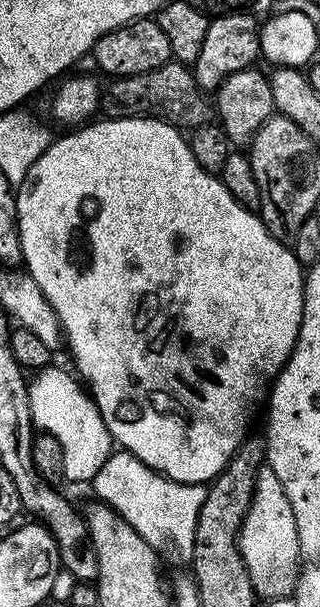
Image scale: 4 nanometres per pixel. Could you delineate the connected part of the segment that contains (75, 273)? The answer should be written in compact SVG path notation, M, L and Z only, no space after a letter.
M91 121L89 124L83 124L77 128L66 132L63 138L55 137L51 141L50 147L32 164L28 176L23 180L21 186L17 187L16 197L18 199L18 227L20 228L20 240L22 241L22 262L28 271L32 280L40 288L40 292L52 304L54 311L58 313L58 319L62 325L65 345L70 345L70 354L74 357L73 369L77 377L83 383L90 382L88 393L94 399L96 408L102 414L104 424L108 428L111 439L118 442L123 451L132 456L136 456L148 468L152 468L157 474L163 474L166 478L171 478L184 484L196 484L197 486L209 484L217 478L219 472L227 466L232 460L243 442L248 437L246 429L250 426L250 417L254 414L254 409L258 406L258 401L265 399L268 394L268 387L277 379L279 372L286 366L290 359L290 354L294 350L294 345L300 332L302 323L302 292L304 289L304 267L299 264L294 255L293 249L285 242L277 242L268 232L268 228L263 224L261 217L255 211L245 210L233 196L224 188L224 184L215 175L209 174L196 160L190 151L190 143L184 137L183 131L176 126L169 126L167 122L157 124L107 124L105 121Z

